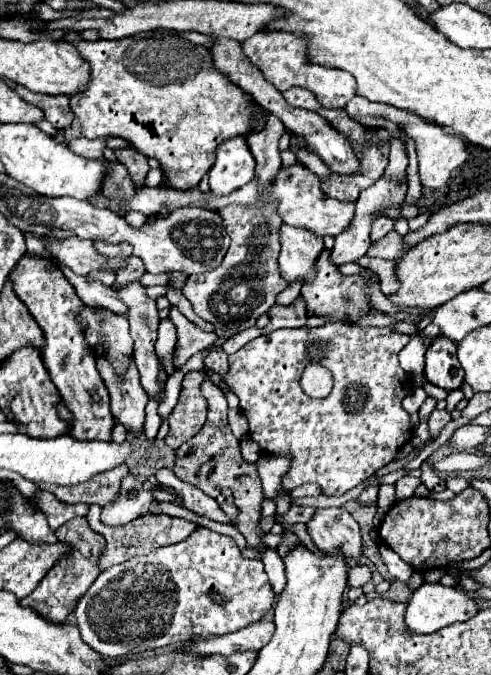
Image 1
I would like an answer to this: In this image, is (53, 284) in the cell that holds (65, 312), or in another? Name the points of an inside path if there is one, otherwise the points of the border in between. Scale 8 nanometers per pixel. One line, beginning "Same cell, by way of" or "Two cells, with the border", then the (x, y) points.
Same cell, by way of (51, 298)

